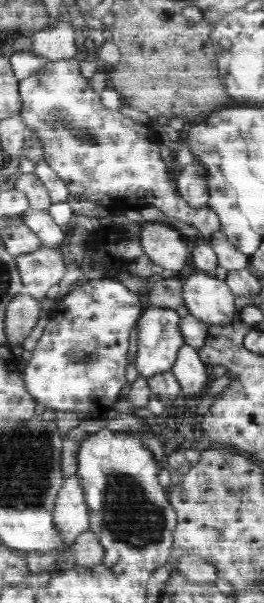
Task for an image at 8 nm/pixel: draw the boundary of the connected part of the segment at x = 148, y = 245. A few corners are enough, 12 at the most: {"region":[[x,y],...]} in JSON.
{"region":[[164,222],[145,223],[141,247],[176,274],[189,256],[185,237]]}

